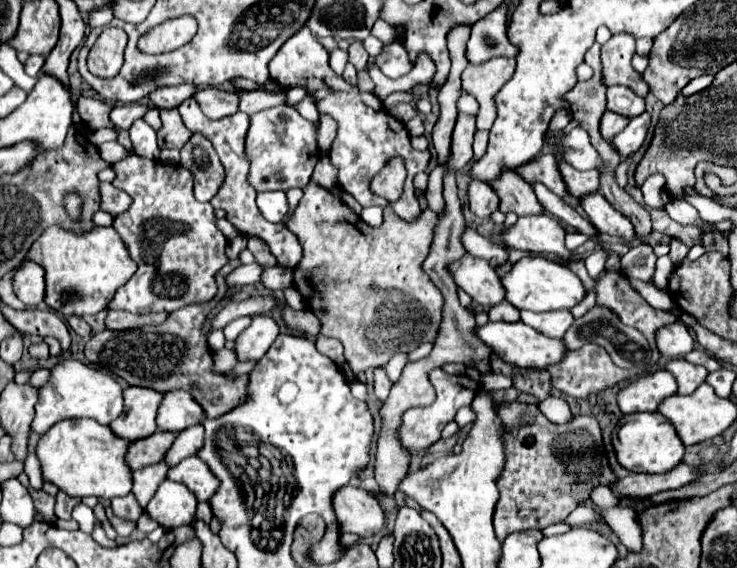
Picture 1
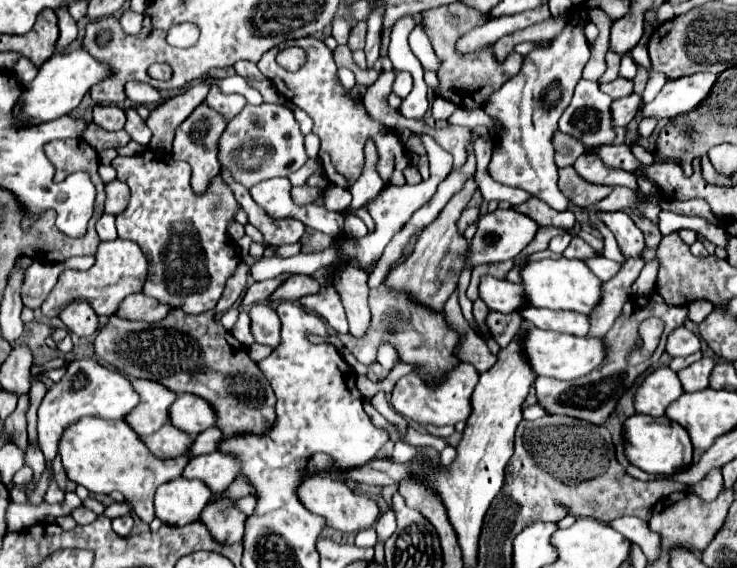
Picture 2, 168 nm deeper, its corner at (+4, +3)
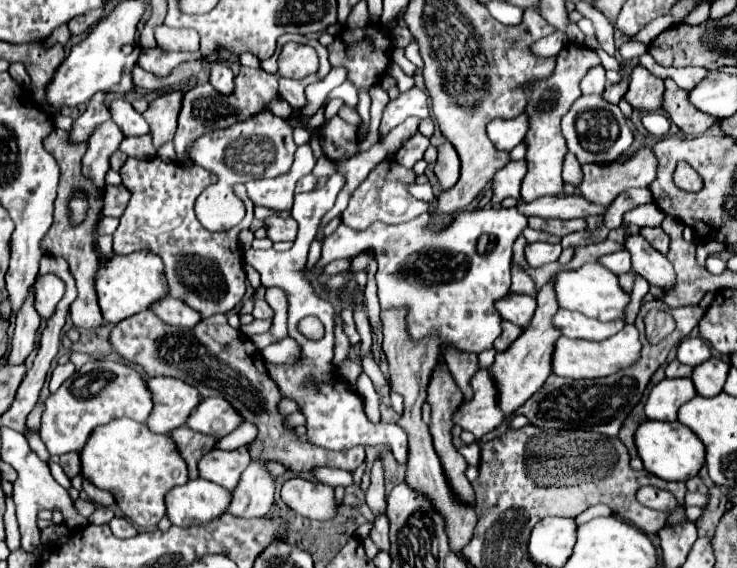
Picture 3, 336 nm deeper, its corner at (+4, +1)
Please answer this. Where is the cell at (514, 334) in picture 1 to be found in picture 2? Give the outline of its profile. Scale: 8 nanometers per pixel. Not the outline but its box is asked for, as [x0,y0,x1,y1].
[523,328,607,380]

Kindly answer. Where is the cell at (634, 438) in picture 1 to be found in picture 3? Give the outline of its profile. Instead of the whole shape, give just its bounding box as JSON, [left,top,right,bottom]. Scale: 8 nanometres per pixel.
[635,420,705,480]

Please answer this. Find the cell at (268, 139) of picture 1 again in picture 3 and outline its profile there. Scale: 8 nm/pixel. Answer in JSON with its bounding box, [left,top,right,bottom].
[189,110,297,186]

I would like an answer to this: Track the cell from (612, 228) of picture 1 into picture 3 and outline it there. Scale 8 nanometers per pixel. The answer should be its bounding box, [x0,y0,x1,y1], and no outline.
[623,234,673,290]

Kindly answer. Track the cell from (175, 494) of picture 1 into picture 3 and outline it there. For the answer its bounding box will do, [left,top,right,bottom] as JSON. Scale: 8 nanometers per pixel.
[165,478,229,528]

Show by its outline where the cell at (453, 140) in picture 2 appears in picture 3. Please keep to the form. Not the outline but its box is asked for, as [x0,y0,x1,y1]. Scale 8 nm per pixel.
[435,142,459,190]

